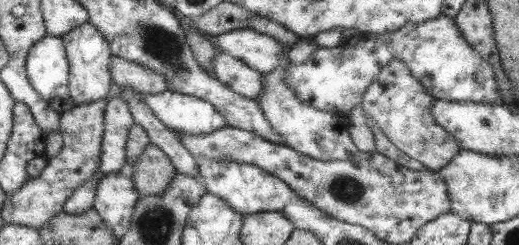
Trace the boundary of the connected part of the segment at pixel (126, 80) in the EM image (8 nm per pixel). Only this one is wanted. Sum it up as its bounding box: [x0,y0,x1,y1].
[109,57,167,94]

